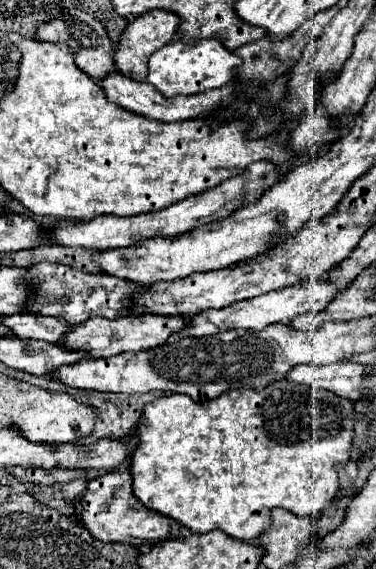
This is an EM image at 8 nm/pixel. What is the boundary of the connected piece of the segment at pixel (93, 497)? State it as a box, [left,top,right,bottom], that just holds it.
[80,473,180,547]

